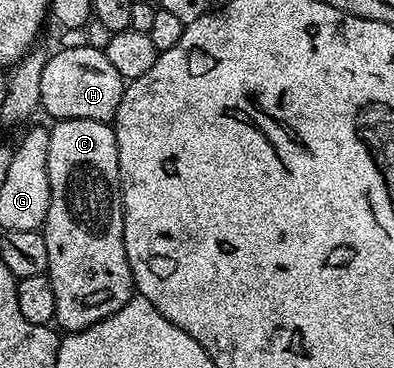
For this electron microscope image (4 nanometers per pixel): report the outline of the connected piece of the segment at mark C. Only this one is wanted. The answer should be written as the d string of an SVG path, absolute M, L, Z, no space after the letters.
M84 118L59 120L53 126L48 138L50 205L42 237L48 242L48 275L56 294L54 320L69 334L116 314L136 289L124 250L122 187L113 127L105 120Z

